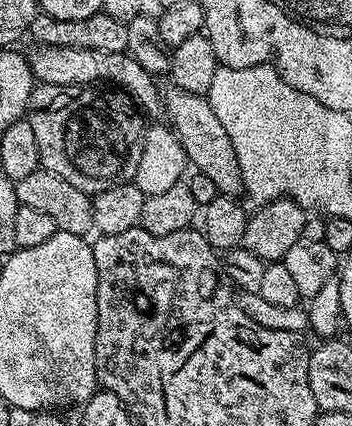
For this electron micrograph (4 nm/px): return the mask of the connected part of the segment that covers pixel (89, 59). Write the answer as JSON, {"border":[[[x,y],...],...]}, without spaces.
{"border":[[[37,46],[33,55],[27,56],[32,66],[32,77],[37,84],[49,83],[63,87],[82,87],[96,85],[103,81],[115,85],[132,98],[133,103],[140,108],[145,116],[160,115],[162,111],[162,91],[156,88],[154,76],[134,57],[123,51],[118,53],[102,53],[102,49],[78,49],[77,47],[42,47]]]}

